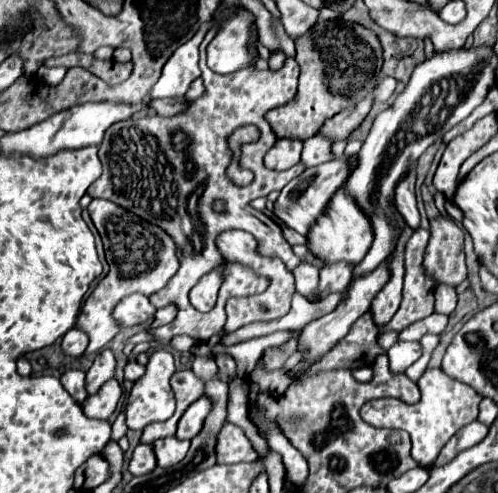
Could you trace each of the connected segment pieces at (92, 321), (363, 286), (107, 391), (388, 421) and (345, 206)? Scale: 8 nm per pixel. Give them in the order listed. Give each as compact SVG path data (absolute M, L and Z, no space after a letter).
M93 199L89 203L87 211L103 241L105 259L109 263L109 273L87 295L83 311L77 319L77 329L85 331L89 335L89 347L84 356L103 349L121 329L111 313L123 297L127 297L131 293L143 293L145 297L151 297L155 291L163 289L167 285L167 281L179 269L177 247L175 247L173 239L161 227L155 227L153 223L139 219L135 213L131 213L107 199Z
M387 257L387 263L383 263L383 267L377 267L375 271L371 271L371 275L359 275L359 279L353 279L351 285L347 287L347 297L345 301L341 301L335 311L323 315L321 319L315 319L313 323L309 323L305 329L303 329L303 335L299 339L299 343L309 349L305 353L305 359L317 359L321 355L325 355L337 341L341 341L347 333L349 333L349 327L363 315L369 311L371 307L371 301L373 297L383 289L383 285L387 283L387 279L391 277L391 271L389 271L389 257Z
M115 379L107 381L95 395L89 395L81 407L89 419L109 419L121 397L121 387Z
M427 367L425 373L419 377L417 387L421 391L421 399L415 405L407 405L403 401L397 399L375 399L375 401L367 401L361 409L361 417L363 421L367 421L373 427L385 427L385 429L403 429L409 433L411 443L413 443L413 459L423 467L423 469L431 469L433 461L437 459L439 451L445 447L445 443L467 423L477 419L479 413L479 403L481 403L481 395L457 381L451 379L443 369L431 369Z
M345 187L335 191L331 203L327 203L325 211L313 223L307 239L309 251L321 257L325 263L349 261L353 265L363 261L363 257L371 249L371 243L373 243L373 223L369 215L359 207L359 203L345 191Z

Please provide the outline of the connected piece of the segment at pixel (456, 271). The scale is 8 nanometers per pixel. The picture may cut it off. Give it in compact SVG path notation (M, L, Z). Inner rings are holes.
M447 215L429 221L431 239L425 251L425 269L437 283L459 285L467 277L463 253L463 229Z

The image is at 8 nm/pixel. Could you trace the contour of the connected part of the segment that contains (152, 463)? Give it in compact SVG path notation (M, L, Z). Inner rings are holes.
M139 443L137 449L133 451L131 461L129 461L129 471L133 475L147 475L147 471L153 471L155 467L157 467L157 461L155 461L153 447Z

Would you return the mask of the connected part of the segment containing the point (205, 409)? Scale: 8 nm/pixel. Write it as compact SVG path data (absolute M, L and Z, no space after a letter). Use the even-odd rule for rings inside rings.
M201 397L197 399L197 403L193 403L185 413L183 417L179 419L179 425L177 425L177 437L179 439L193 439L201 427L203 427L203 421L205 417L209 415L211 411L211 401L207 397Z

